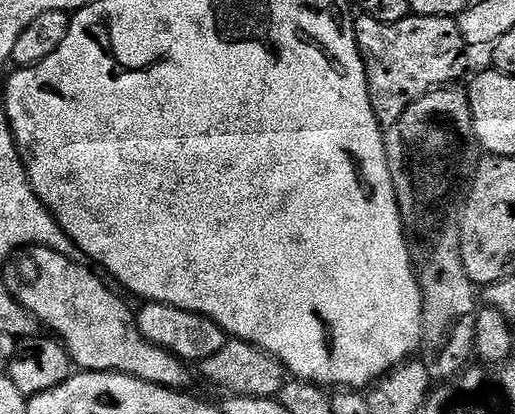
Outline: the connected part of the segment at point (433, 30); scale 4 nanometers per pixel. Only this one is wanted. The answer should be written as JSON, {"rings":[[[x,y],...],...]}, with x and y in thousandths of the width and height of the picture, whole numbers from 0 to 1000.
{"rings":[[[715,39],[691,46],[693,111],[709,157],[720,261],[744,309],[765,304],[806,242],[841,217],[872,213],[911,159],[907,114],[880,39],[796,39],[773,53],[738,53]]]}

